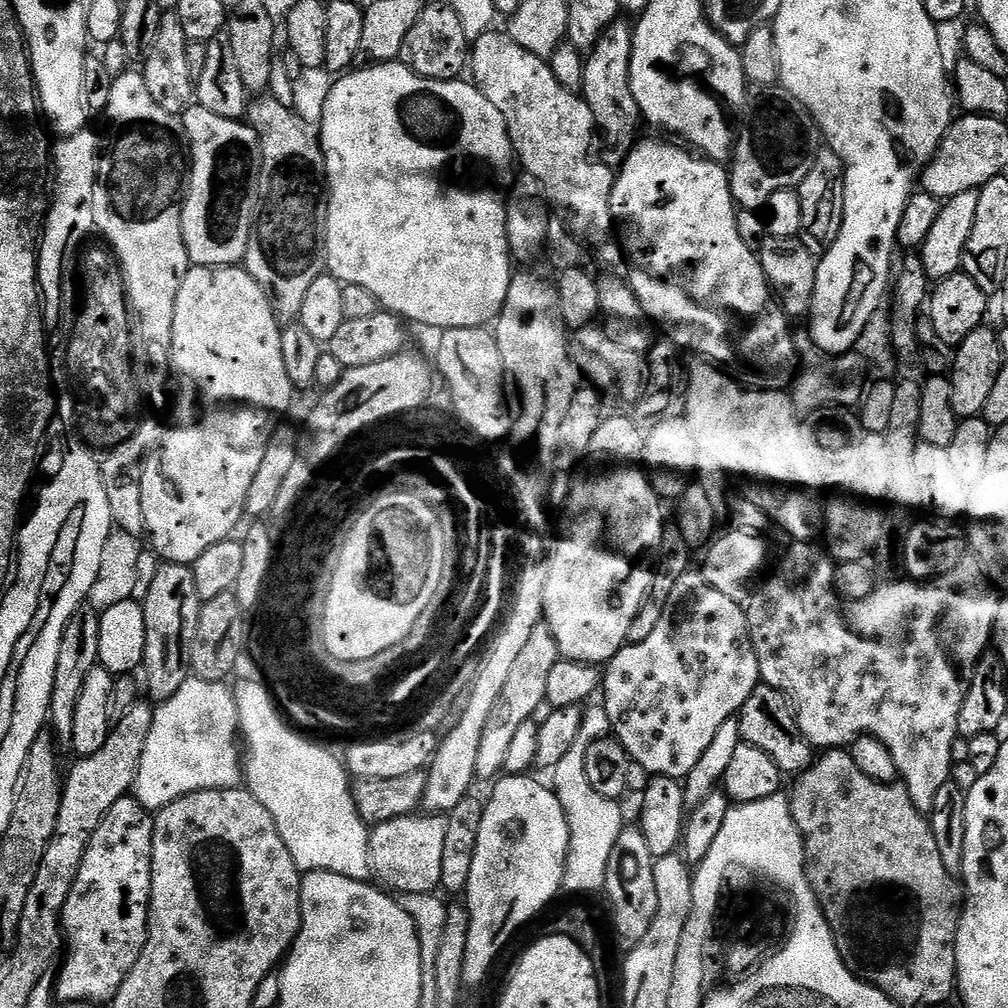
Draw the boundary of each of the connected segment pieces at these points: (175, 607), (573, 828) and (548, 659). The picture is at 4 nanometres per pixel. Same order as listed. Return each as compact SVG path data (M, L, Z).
M161 563L160 569L154 574L150 594L146 594L142 603L146 618L142 684L149 701L163 702L174 698L182 682L190 679L190 646L194 630L198 630L198 614L202 603L191 567L186 564Z
M589 705L583 716L582 727L578 732L570 751L558 762L554 769L556 784L554 791L562 810L566 814L566 822L570 830L570 846L568 857L564 863L563 887L572 892L597 892L604 887L606 866L610 862L610 854L616 844L621 843L620 831L624 828L624 816L620 813L620 804L614 800L602 798L596 793L586 778L586 750L595 741L607 739L611 733L609 716L603 705Z
M539 623L527 639L526 646L519 651L518 659L514 661L514 666L508 675L506 686L502 686L502 694L498 694L498 702L494 702L494 710L486 721L486 731L482 733L476 767L476 775L481 781L495 781L505 771L504 763L512 752L512 743L515 742L516 735L523 730L524 723L539 710L540 704L542 708L545 703L548 675L561 658L548 625Z

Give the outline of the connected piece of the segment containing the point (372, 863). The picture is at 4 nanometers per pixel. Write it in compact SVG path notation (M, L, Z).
M444 814L420 815L399 816L390 822L382 822L371 829L368 837L368 866L371 875L377 876L385 889L396 894L409 896L435 893L440 888L442 849L446 842L448 818Z

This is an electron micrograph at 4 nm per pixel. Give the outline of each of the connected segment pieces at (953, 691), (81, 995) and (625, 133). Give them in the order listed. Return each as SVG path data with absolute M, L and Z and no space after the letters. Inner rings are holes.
M796 542L791 545L793 548L785 554L780 560L780 565L776 568L776 573L757 590L752 596L752 601L746 604L746 615L748 618L748 637L752 643L754 654L758 658L758 666L760 667L760 679L763 683L770 685L774 690L778 690L786 697L789 704L792 706L792 711L796 714L796 725L800 727L800 732L804 739L812 745L816 750L827 750L830 748L839 748L841 750L847 749L859 736L873 736L882 742L882 746L886 746L886 750L890 750L890 758L894 758L894 766L898 773L899 779L902 781L904 789L910 794L910 798L914 802L914 806L922 813L931 813L934 806L934 797L938 795L938 790L942 790L942 786L946 786L950 782L952 774L952 759L950 758L950 750L954 746L954 742L960 736L958 730L958 714L962 714L962 702L968 693L968 682L972 679L972 671L976 669L976 664L979 662L981 656L989 651L990 641L993 639L996 631L996 619L998 618L998 606L1001 602L1001 597L998 595L997 589L994 587L991 580L988 579L988 573L983 564L975 558L965 558L958 562L958 566L954 566L954 570L949 572L942 572L939 576L927 582L907 582L908 584L884 584L881 583L873 592L866 598L861 600L845 601L834 589L832 589L832 569L834 567L833 561L828 558L824 560L812 560L813 545L808 542Z
M129 794L118 798L118 802L114 802L114 806L110 806L110 810L106 810L106 814L102 818L98 830L94 830L94 834L88 843L86 854L82 858L82 866L78 870L78 878L74 878L74 886L70 890L70 898L66 898L66 906L64 907L63 914L60 916L62 940L66 946L68 943L68 953L64 956L64 965L60 968L60 977L57 975L54 980L54 991L57 1001L64 1003L65 1000L68 1004L107 1005L118 994L122 982L126 982L126 974L130 974L130 970L134 970L134 962L138 962L140 951L144 949L144 942L148 937L148 903L150 902L150 894L152 893L153 823L153 813L147 812L144 807L136 801L135 795Z
M617 18L603 33L601 33L591 52L587 53L584 61L584 83L582 85L582 95L584 101L590 106L595 127L604 131L604 136L608 139L610 149L599 151L599 158L608 168L618 170L628 157L628 151L638 142L636 136L636 120L638 113L634 102L632 87L628 85L630 78L630 58L632 57L632 30L633 25L627 24L623 18Z

